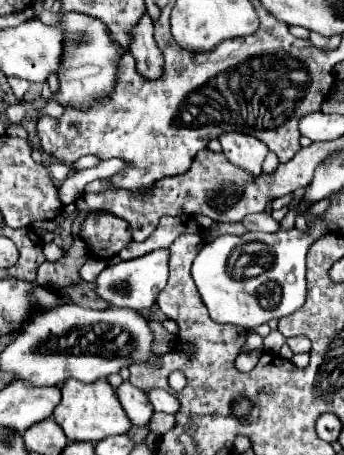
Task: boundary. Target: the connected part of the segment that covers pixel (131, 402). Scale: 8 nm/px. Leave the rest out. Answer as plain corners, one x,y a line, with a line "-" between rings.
124,381
118,389
116,395
128,415
128,419
136,425
136,427
146,427
154,415
154,409
146,397
144,391
136,389
130,381

